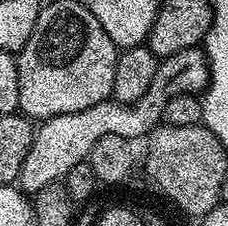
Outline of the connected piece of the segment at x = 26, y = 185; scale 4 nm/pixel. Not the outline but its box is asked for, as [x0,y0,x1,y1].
[17,47,208,194]

